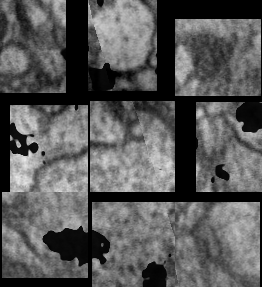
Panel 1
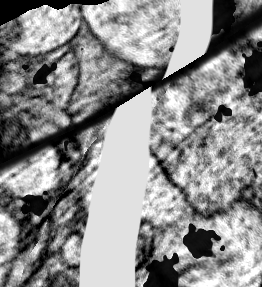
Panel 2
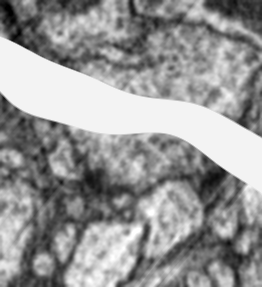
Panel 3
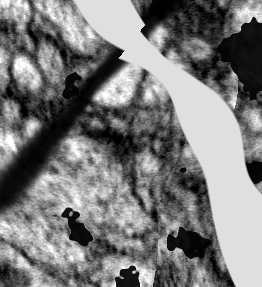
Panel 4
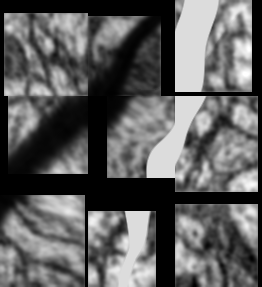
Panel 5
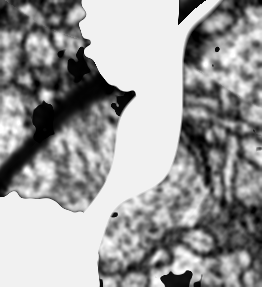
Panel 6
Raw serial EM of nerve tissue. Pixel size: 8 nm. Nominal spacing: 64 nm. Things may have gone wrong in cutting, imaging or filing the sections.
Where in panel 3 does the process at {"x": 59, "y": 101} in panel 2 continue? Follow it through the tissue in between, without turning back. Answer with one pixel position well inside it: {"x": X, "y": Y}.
{"x": 8, "y": 154}

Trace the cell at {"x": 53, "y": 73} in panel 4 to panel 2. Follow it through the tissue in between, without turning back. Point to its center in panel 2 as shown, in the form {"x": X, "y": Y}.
{"x": 64, "y": 209}

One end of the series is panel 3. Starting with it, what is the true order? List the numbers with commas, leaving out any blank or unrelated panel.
3, 4, 6, 5, 1, 2

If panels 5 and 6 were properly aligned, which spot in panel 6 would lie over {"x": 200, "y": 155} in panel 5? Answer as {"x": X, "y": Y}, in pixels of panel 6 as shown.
{"x": 223, "y": 192}

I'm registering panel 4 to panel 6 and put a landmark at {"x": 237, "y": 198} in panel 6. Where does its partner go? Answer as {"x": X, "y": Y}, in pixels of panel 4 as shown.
{"x": 177, "y": 178}

